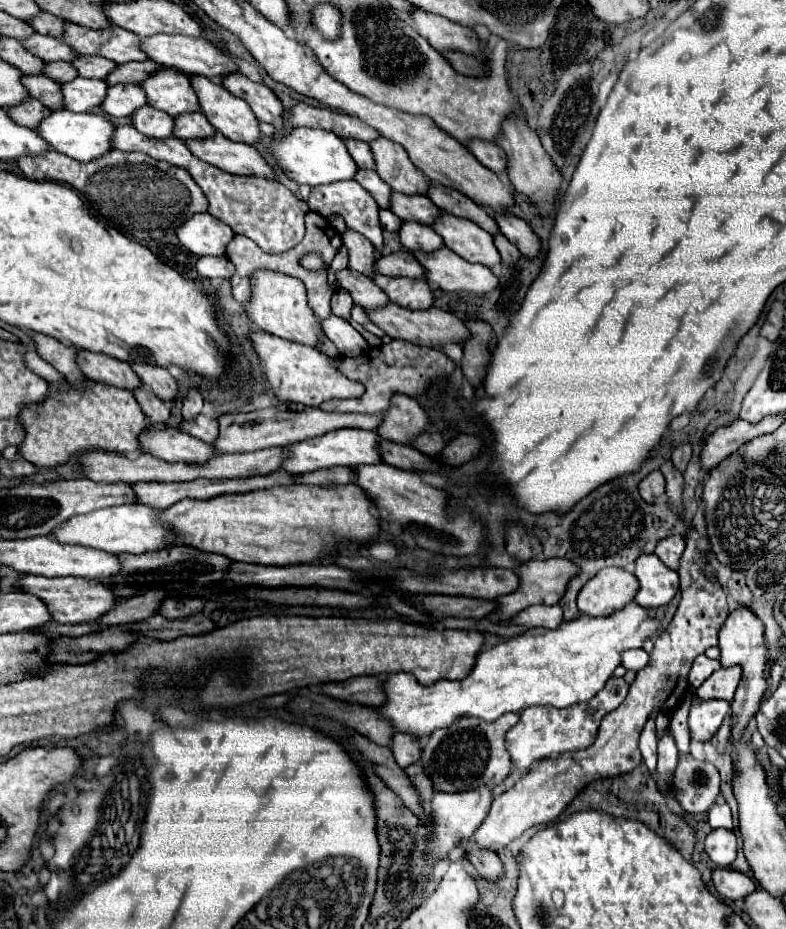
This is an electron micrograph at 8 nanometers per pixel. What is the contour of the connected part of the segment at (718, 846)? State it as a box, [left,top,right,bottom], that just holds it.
[704,828,738,868]

